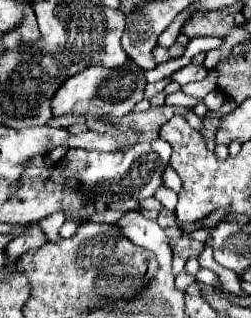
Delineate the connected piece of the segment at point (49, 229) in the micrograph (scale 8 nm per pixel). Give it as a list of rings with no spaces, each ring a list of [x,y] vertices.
[[[54,212],[52,216],[46,216],[46,220],[40,222],[42,230],[48,234],[48,240],[56,242],[56,240],[60,238],[60,236],[58,236],[58,228],[64,224],[64,220],[66,220],[66,216],[64,216],[62,212]]]

